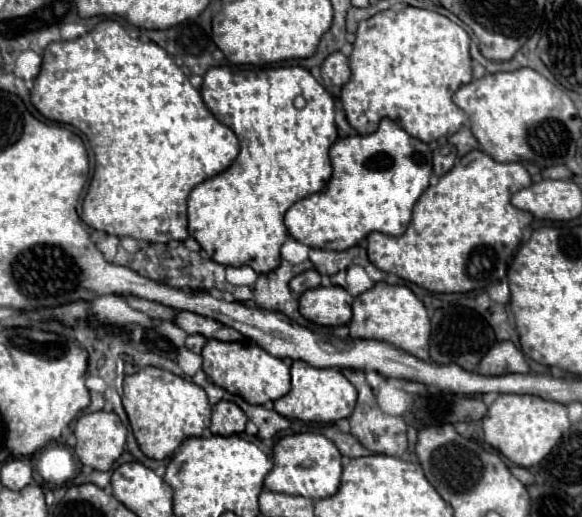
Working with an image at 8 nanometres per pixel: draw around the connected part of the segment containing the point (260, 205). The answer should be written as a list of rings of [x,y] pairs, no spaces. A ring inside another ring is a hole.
[[[214,66],[214,68],[210,68],[206,74],[204,74],[204,82],[202,82],[202,88],[200,88],[200,94],[202,94],[202,98],[204,98],[204,102],[206,102],[206,106],[210,108],[210,112],[220,120],[220,122],[224,122],[226,126],[230,126],[232,130],[234,130],[234,134],[238,136],[238,140],[240,140],[240,154],[238,154],[238,158],[232,162],[232,166],[230,168],[226,168],[224,172],[220,172],[218,176],[214,176],[214,178],[208,178],[208,180],[204,180],[202,184],[198,184],[192,192],[190,192],[190,196],[188,196],[188,232],[190,232],[190,236],[192,238],[196,238],[198,242],[200,242],[200,246],[202,246],[202,250],[206,252],[206,256],[210,256],[214,262],[218,262],[218,264],[224,264],[224,266],[242,266],[242,264],[248,264],[248,266],[252,266],[254,268],[254,272],[256,274],[266,274],[268,270],[276,270],[276,266],[280,264],[280,246],[284,244],[284,240],[288,238],[288,230],[286,230],[286,226],[284,226],[284,214],[286,214],[286,210],[294,204],[294,202],[298,202],[298,200],[302,200],[302,198],[306,198],[306,196],[310,196],[310,194],[314,194],[314,192],[320,192],[326,184],[324,184],[324,180],[328,182],[330,180],[330,176],[332,176],[332,168],[330,168],[330,158],[328,158],[328,150],[330,150],[330,146],[334,144],[334,140],[338,138],[338,132],[336,132],[336,124],[334,124],[334,100],[332,100],[332,96],[326,92],[326,88],[310,74],[310,70],[306,70],[306,68],[300,68],[300,66],[268,66],[268,68],[250,68],[250,66]],[[298,98],[304,98],[304,106],[302,108],[298,108],[296,106],[296,100]]]

